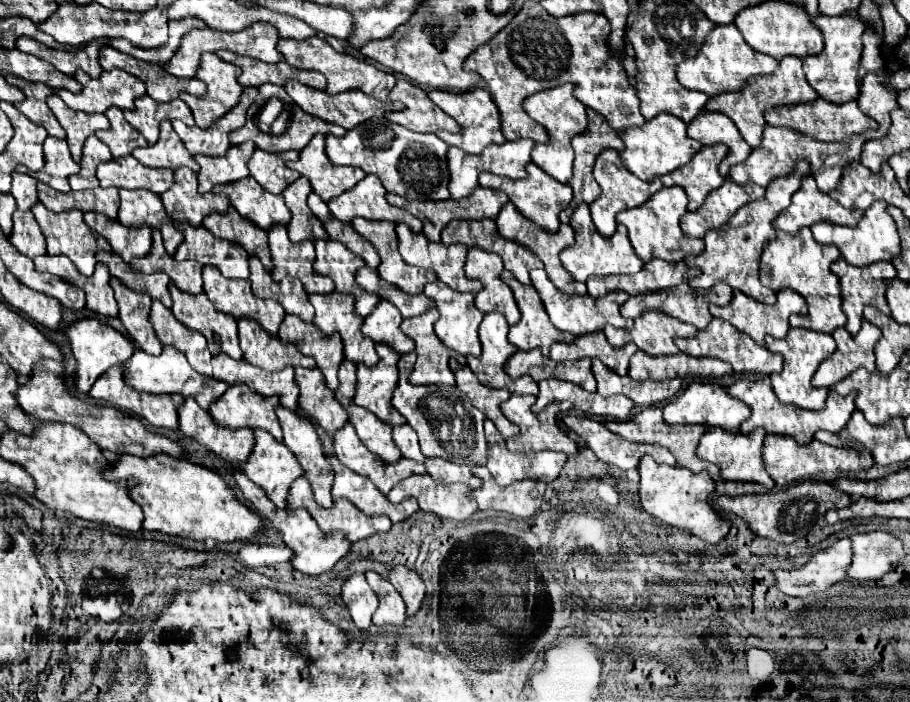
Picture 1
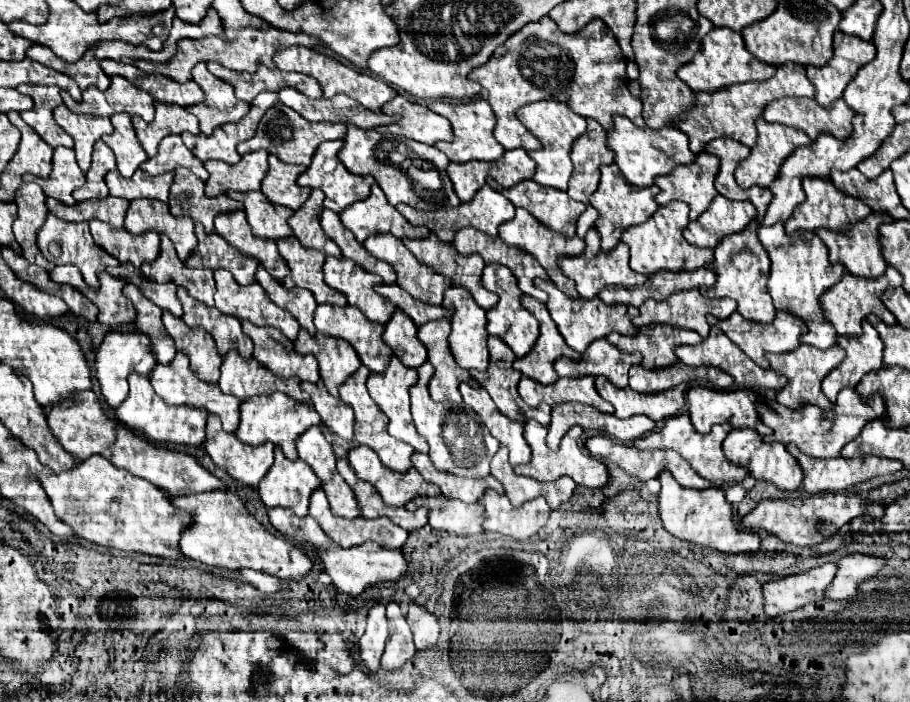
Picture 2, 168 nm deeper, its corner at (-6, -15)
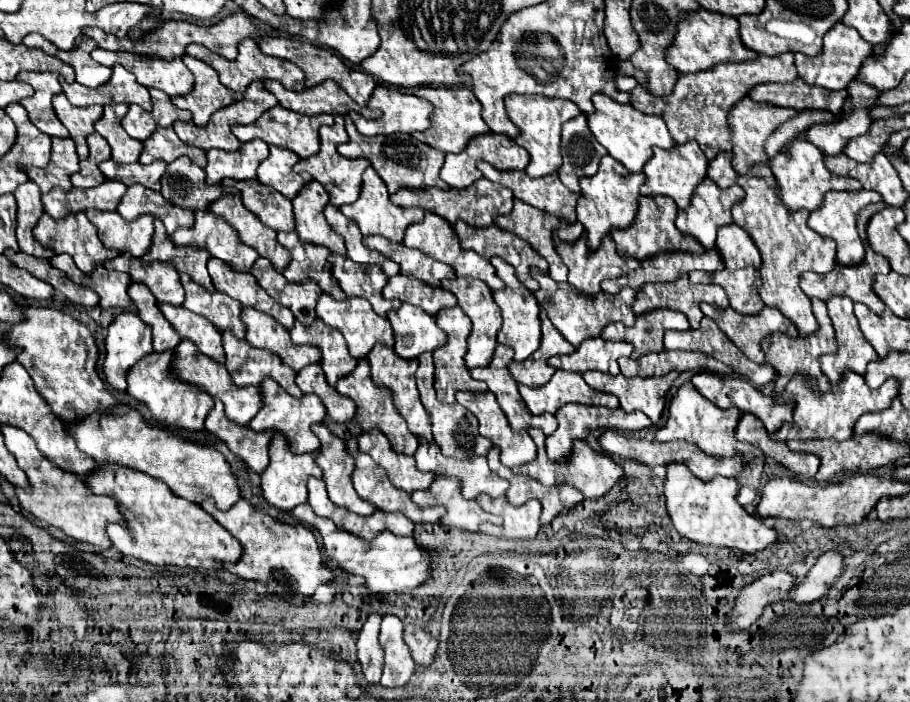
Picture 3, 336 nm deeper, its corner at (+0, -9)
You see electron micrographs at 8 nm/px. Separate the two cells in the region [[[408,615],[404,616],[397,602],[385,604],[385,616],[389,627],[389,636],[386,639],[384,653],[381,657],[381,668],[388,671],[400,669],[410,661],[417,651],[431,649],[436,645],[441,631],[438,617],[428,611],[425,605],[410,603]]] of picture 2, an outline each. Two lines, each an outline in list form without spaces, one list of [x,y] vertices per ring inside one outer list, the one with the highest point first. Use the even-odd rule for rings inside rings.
[[[397,602],[385,604],[385,616],[389,627],[384,653],[381,657],[381,668],[388,671],[400,669],[417,652],[413,634],[407,624],[407,618],[402,614]]]
[[[410,603],[407,624],[413,634],[417,651],[431,649],[436,645],[441,631],[438,617],[428,611],[425,605]]]

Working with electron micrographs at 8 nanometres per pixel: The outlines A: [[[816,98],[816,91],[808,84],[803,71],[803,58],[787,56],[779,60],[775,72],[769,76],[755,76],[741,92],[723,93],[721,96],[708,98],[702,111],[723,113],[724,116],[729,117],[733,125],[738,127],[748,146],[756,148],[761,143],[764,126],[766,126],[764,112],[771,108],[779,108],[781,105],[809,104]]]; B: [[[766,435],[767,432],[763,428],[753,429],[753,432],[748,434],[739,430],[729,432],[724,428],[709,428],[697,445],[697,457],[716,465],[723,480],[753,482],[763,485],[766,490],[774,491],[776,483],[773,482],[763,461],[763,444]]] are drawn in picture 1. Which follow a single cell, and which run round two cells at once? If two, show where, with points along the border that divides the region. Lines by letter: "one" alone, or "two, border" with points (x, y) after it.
A: one
B: one

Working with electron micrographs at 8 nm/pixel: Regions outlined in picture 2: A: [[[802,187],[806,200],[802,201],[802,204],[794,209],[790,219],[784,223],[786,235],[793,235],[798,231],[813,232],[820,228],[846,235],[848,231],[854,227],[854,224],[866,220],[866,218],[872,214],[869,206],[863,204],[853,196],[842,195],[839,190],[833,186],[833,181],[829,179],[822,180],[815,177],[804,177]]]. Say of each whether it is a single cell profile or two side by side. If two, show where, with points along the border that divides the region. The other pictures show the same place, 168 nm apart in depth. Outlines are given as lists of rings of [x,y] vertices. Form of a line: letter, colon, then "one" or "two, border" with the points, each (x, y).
A: one

